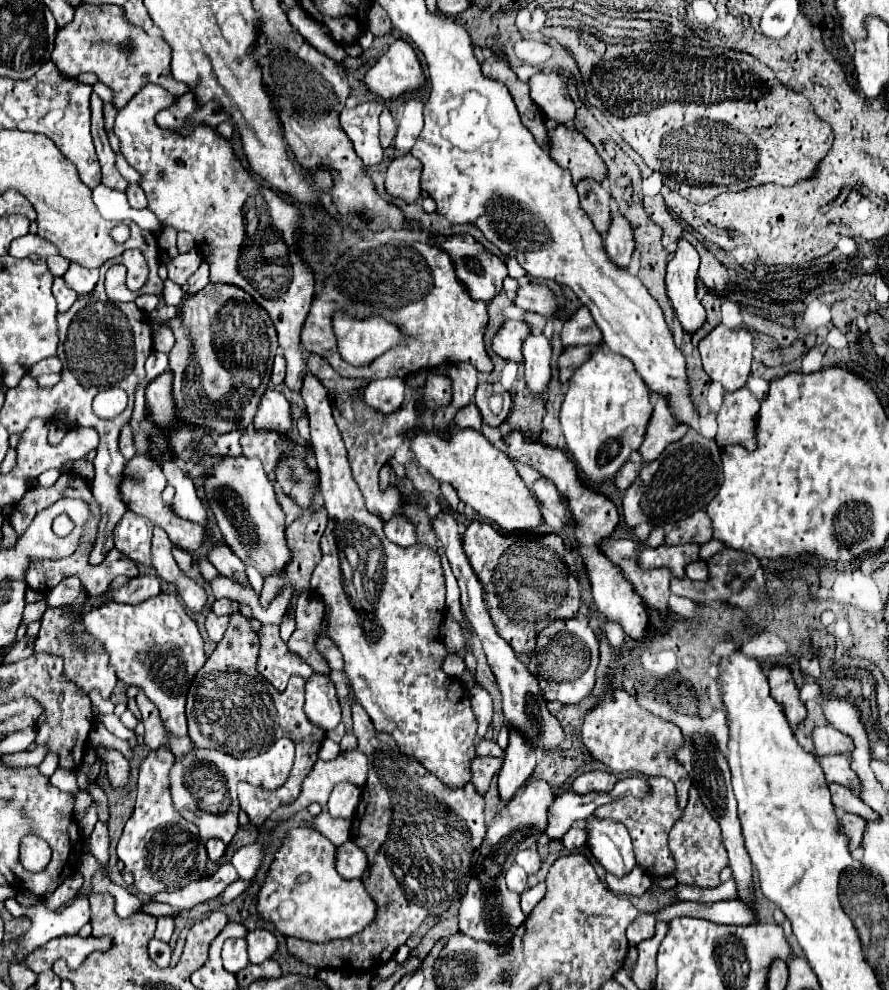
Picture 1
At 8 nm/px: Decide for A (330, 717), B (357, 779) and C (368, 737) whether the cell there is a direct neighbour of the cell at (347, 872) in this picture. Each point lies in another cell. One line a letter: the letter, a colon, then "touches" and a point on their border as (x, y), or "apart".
A: apart
B: apart
C: touches (365, 855)

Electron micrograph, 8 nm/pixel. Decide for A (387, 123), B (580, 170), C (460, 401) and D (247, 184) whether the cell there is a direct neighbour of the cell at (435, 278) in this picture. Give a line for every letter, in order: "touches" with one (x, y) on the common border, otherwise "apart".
A: apart
B: apart
C: touches (466, 362)
D: touches (303, 325)

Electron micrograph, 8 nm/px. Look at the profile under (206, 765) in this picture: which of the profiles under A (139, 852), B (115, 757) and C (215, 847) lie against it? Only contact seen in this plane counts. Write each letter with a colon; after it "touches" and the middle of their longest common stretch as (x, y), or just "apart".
A: touches (178, 809)
B: apart
C: touches (217, 838)

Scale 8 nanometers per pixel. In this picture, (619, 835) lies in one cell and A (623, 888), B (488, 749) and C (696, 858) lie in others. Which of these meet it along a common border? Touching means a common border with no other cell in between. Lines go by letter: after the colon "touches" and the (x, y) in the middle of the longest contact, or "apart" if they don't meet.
A: touches (623, 876)
B: apart
C: apart

